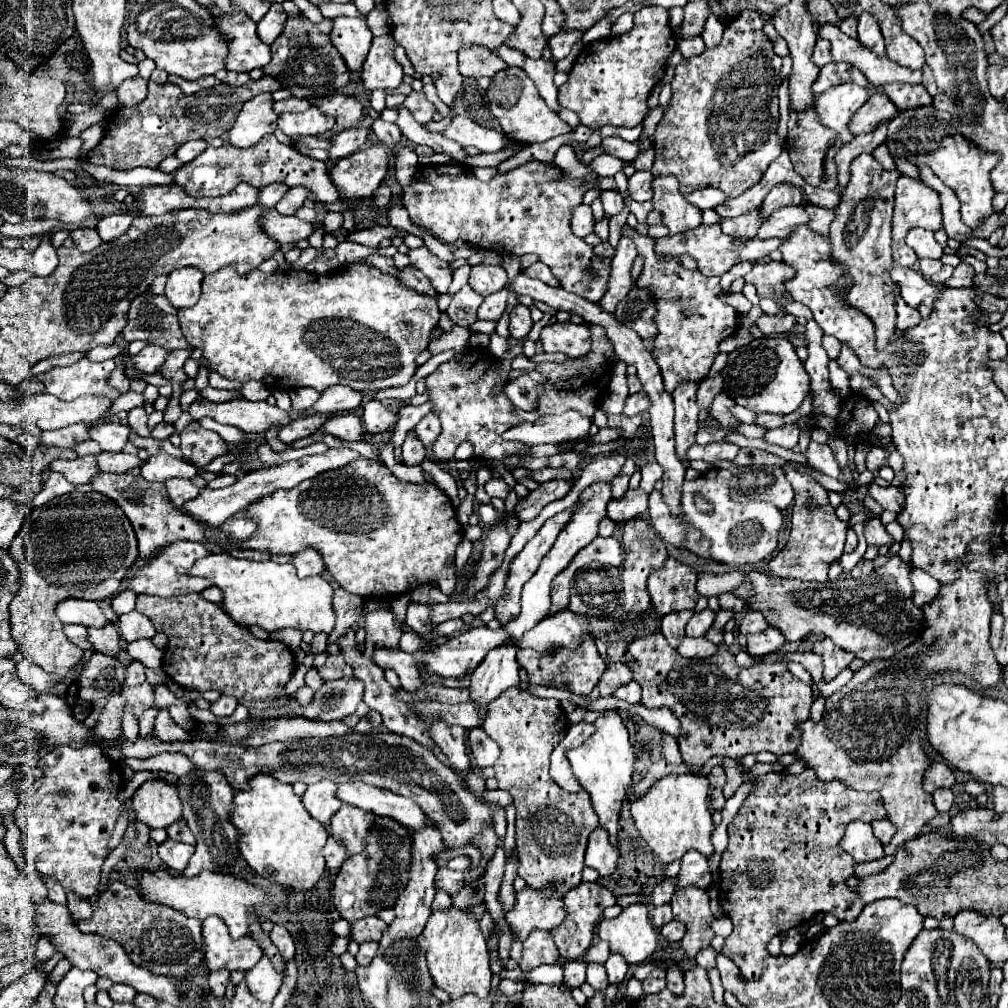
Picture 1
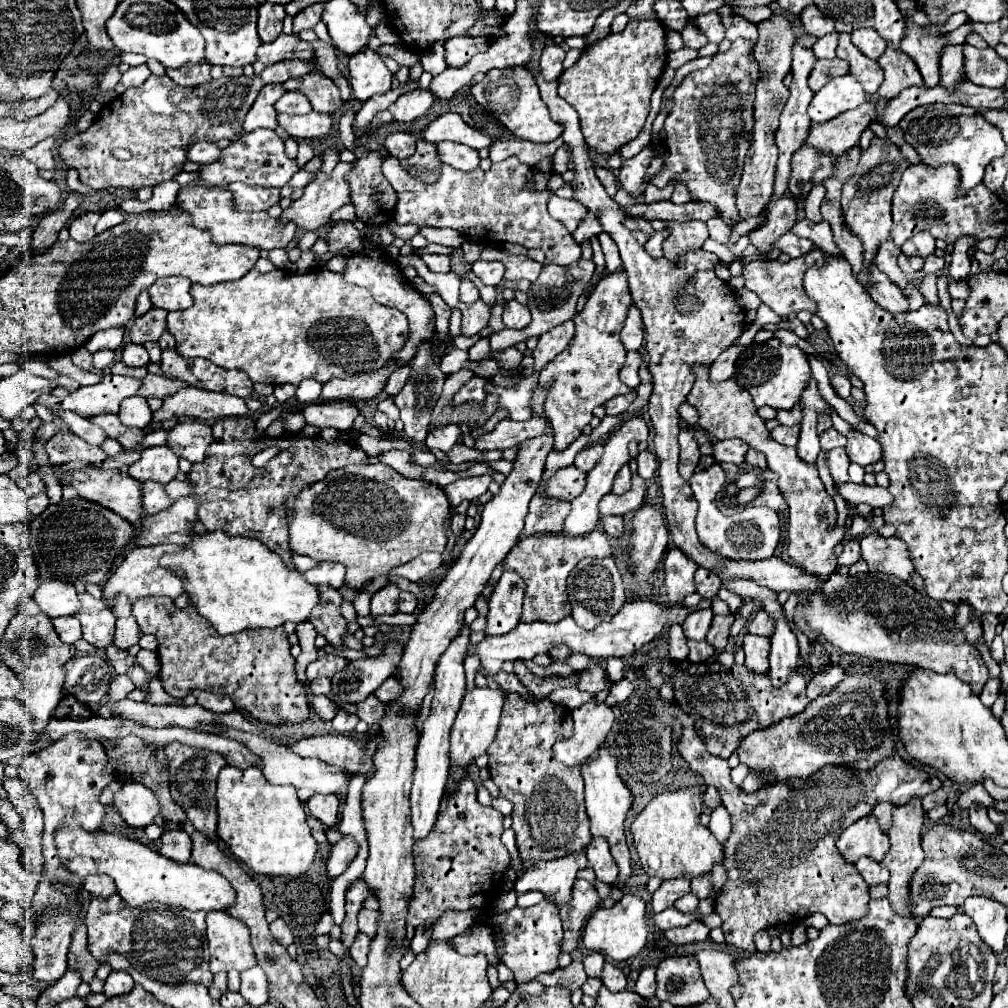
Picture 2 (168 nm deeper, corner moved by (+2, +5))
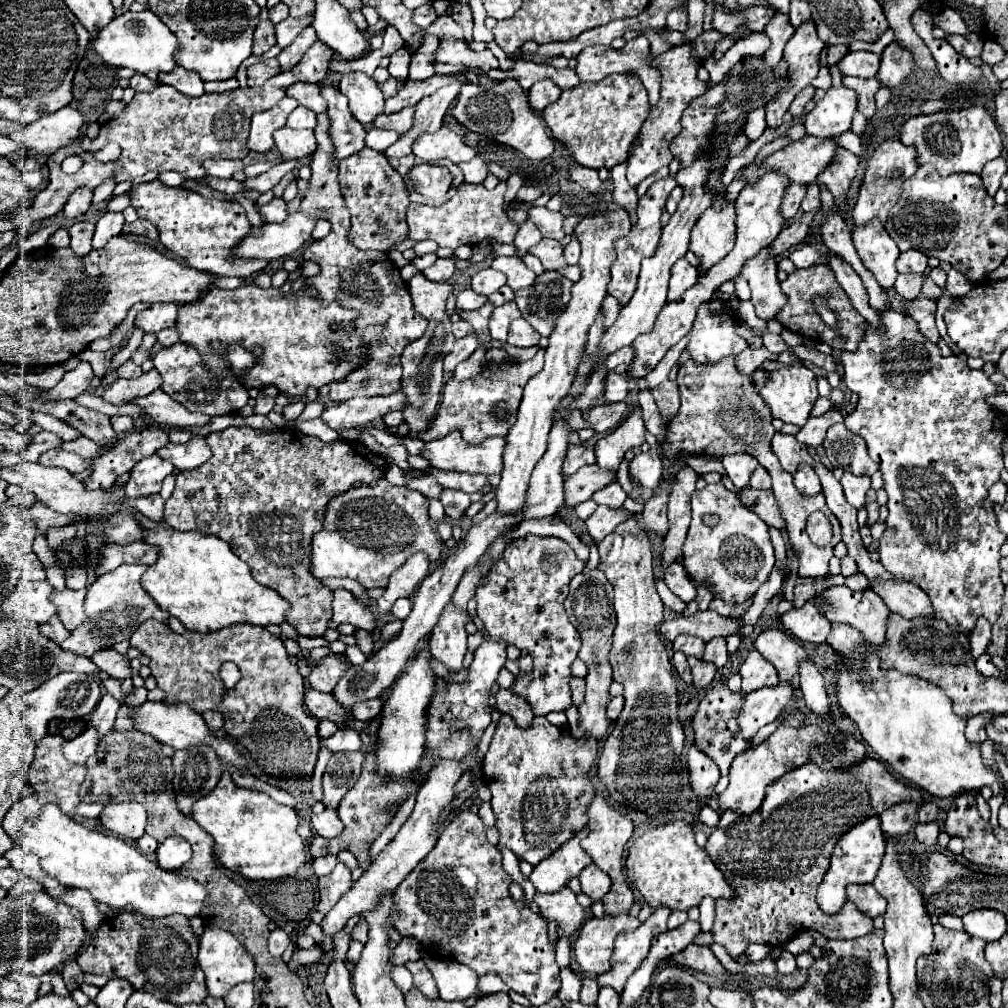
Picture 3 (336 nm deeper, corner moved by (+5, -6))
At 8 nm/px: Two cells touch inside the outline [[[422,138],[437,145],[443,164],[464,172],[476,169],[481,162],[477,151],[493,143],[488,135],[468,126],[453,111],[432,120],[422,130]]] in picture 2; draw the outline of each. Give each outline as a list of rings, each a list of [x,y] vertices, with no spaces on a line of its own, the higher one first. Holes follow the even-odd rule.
[[[446,112],[432,120],[424,130],[422,138],[428,142],[438,143],[453,142],[470,146],[474,150],[491,147],[493,141],[488,135],[471,128],[457,112]]]
[[[444,142],[438,143],[437,147],[441,162],[449,165],[451,168],[469,172],[476,169],[481,162],[477,150],[470,148],[470,146],[453,142]]]

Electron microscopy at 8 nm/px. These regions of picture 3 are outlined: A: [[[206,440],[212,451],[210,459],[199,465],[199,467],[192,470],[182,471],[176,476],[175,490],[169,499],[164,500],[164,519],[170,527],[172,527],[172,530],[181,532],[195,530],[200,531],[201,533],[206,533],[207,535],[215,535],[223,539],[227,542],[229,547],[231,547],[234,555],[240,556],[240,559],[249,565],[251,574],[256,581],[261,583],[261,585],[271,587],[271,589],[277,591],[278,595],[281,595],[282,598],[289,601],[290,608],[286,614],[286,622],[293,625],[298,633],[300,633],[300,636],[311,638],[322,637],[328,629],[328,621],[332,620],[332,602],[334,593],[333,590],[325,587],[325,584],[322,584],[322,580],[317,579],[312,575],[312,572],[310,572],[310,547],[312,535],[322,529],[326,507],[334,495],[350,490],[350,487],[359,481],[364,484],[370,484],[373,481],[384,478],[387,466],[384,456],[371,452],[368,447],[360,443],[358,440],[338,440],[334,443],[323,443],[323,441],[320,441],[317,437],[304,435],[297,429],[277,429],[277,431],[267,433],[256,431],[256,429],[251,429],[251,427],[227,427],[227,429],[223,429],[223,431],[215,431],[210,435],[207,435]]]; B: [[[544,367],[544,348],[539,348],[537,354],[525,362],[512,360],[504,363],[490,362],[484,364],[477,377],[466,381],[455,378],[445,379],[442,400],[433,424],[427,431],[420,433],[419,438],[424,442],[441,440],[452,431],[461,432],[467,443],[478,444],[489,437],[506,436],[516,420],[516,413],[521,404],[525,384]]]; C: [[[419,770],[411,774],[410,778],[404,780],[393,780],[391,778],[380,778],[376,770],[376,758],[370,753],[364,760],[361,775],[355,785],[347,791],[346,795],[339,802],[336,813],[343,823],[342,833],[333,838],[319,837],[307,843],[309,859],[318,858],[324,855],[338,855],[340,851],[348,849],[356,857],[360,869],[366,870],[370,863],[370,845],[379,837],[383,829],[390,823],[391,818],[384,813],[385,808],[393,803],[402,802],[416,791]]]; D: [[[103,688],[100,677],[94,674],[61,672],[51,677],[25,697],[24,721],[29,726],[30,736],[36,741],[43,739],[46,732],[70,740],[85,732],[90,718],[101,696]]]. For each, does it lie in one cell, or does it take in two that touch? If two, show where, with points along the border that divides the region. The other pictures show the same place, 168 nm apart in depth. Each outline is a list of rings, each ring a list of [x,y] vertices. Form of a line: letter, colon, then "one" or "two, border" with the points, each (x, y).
A: one
B: one
C: one
D: two, border (86, 720), (83, 718), (54, 718), (47, 724), (46, 731)

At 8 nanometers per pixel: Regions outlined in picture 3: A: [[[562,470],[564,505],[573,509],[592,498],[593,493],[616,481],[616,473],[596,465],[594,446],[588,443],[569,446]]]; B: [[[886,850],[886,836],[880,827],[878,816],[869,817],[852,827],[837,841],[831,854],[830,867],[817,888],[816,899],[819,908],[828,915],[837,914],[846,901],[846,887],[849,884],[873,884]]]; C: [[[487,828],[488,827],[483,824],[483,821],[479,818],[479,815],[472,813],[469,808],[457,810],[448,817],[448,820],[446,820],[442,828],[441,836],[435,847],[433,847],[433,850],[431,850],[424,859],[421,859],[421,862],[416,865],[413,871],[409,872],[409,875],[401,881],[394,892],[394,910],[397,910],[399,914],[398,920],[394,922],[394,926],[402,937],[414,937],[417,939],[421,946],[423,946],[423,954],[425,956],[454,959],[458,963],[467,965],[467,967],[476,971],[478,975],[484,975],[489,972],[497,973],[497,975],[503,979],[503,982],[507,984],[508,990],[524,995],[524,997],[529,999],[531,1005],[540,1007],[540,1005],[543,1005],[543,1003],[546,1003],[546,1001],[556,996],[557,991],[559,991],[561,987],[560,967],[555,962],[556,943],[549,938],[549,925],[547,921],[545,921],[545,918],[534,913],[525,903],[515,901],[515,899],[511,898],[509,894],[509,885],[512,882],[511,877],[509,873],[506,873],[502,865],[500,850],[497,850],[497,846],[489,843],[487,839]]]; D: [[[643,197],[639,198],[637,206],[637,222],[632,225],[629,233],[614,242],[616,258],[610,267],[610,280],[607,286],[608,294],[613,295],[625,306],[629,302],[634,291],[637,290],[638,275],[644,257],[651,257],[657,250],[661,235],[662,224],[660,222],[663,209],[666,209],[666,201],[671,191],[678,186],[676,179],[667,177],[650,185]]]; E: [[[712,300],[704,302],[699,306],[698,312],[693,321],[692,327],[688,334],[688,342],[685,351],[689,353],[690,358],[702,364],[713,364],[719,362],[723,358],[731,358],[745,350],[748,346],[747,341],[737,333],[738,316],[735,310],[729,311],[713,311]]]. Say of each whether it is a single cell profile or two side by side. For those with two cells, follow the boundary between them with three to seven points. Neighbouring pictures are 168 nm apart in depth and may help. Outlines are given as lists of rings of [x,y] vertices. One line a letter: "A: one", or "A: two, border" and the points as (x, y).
A: two, border (595, 464), (582, 466), (573, 473), (564, 476)
B: one
C: one
D: one
E: one

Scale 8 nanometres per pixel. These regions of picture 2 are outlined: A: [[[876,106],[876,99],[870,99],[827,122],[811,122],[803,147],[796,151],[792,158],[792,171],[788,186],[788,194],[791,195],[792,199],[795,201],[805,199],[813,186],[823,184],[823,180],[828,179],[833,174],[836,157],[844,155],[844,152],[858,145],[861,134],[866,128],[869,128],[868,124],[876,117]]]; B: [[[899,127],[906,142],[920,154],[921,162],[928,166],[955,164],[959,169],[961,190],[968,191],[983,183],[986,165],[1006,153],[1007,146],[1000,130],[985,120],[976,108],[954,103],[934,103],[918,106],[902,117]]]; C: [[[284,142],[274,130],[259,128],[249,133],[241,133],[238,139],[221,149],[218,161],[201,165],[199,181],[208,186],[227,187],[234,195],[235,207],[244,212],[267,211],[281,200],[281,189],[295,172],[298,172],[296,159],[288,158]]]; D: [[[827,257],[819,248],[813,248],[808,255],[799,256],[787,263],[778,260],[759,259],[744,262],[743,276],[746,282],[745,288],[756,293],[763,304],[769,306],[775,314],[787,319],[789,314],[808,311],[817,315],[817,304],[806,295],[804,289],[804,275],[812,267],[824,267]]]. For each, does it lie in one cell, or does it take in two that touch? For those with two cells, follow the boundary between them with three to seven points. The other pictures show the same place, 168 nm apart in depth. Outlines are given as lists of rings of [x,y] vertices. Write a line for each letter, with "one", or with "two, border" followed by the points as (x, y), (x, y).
A: two, border (804, 143), (821, 154), (835, 157)
B: one
C: two, border (228, 187), (232, 182), (243, 182), (249, 185), (281, 188)
D: one

